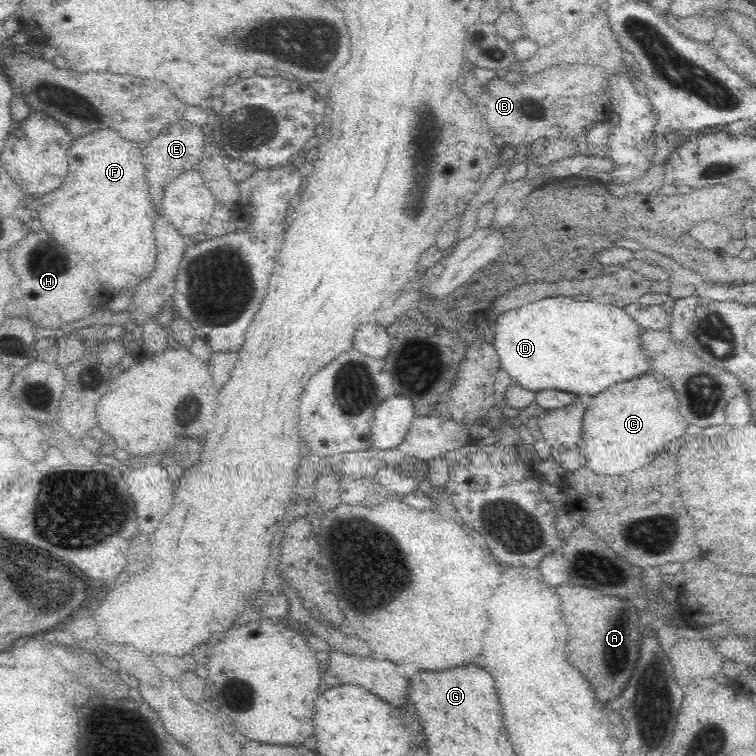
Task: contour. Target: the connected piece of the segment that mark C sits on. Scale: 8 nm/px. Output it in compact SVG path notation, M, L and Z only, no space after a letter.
M646 373L593 396L582 418L579 446L585 464L581 468L608 476L638 470L648 464L648 458L656 456L656 450L662 450L676 434L686 430L670 381L656 380L663 377L650 374L655 373Z

